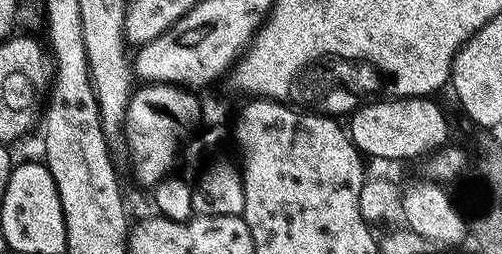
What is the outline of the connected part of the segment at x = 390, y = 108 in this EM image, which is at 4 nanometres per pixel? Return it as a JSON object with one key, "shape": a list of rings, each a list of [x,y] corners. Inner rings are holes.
{"shape":[[[385,97],[382,103],[369,101],[358,106],[347,119],[353,144],[365,157],[385,157],[400,161],[417,159],[446,146],[449,123],[441,107],[429,97]]]}

